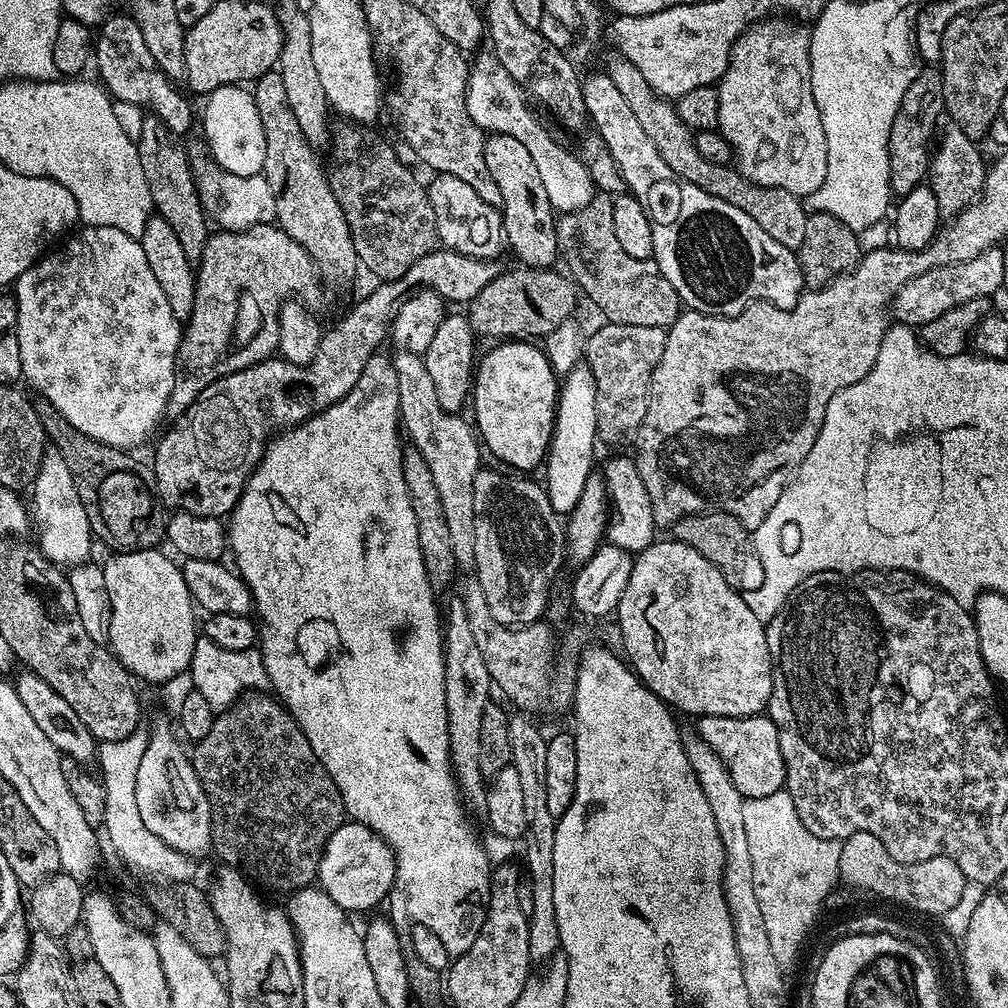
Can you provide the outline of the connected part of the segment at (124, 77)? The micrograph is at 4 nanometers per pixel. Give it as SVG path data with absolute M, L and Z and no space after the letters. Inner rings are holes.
M112 14L99 25L94 36L94 68L100 71L99 83L113 101L136 103L140 108L150 109L151 115L166 122L174 134L187 137L187 132L192 128L192 104L176 89L179 87L169 80L167 74L153 65L150 49L133 16Z

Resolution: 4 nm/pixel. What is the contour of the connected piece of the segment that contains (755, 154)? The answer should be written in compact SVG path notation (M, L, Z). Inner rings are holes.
M765 18L747 28L732 47L724 76L715 85L718 94L718 131L732 147L735 167L749 184L781 188L807 198L826 178L826 134L810 86L809 29L783 24L780 18Z

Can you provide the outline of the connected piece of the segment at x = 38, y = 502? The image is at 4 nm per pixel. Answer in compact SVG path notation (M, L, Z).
M55 446L45 448L43 460L36 472L32 487L34 494L34 522L39 528L40 541L38 546L45 557L53 564L62 568L72 568L85 563L91 556L94 537L86 508L82 505L82 498L78 495L78 488L74 483L73 475Z

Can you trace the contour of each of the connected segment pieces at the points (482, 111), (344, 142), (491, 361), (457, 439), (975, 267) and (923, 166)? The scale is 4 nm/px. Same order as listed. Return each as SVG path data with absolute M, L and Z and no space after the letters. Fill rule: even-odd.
M484 51L475 57L476 61L474 59L471 61L468 69L466 108L472 121L479 128L483 128L485 133L501 132L510 134L510 138L518 138L518 142L522 142L522 146L530 150L530 158L534 158L534 166L538 166L538 175L541 176L542 182L548 184L553 209L585 208L597 196L598 189L596 183L590 178L586 166L580 161L579 155L573 149L571 152L570 149L563 148L536 121L535 114L528 109L529 101L526 99L524 90L514 82L514 78L510 78L510 74L506 74L506 66L502 66L495 52Z
M340 122L330 132L330 153L336 163L336 169L331 169L330 179L332 189L342 206L342 214L350 226L350 234L354 242L356 259L364 264L380 282L397 280L410 270L416 262L428 252L437 247L436 219L430 206L428 189L423 183L416 181L416 176L400 161L400 156L379 136L364 126L352 122Z
M505 340L495 345L488 353L479 357L474 369L474 404L476 400L476 420L474 428L482 441L509 469L520 474L528 474L531 468L545 463L553 428L556 427L558 395L558 375L544 352L543 347L526 340Z
M397 351L391 357L393 369L397 371L394 381L398 386L398 406L400 407L400 422L403 431L412 438L411 445L426 458L426 466L430 466L430 474L434 474L434 486L438 486L438 495L442 497L442 510L446 514L446 524L450 526L450 542L454 542L454 558L457 565L475 565L474 554L474 478L480 473L482 461L482 444L474 431L473 425L463 420L463 415L442 410L438 403L438 394L434 390L434 382L426 371L426 362L418 352Z
M1003 247L988 248L970 262L958 262L950 266L938 266L910 278L902 290L892 299L890 316L900 324L923 326L941 317L948 310L974 298L992 298L996 291L1003 289Z
M920 70L916 73L916 80L914 82L910 82L910 90L906 90L906 94L902 94L902 102L898 106L898 114L894 114L894 126L890 126L890 142L888 143L888 153L890 154L890 174L892 177L890 178L890 186L892 187L893 197L899 198L905 196L906 194L910 194L910 190L914 190L915 188L921 187L922 181L927 177L928 167L932 164L932 154L934 151L934 137L937 135L938 127L936 128L936 123L939 122L940 116L945 115L944 111L944 77L941 75L939 71L936 70Z

